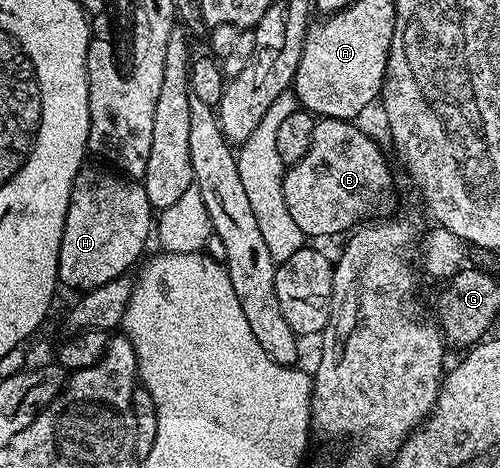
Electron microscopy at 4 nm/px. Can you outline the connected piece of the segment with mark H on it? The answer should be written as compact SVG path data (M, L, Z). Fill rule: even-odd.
M83 168L75 176L69 207L65 217L65 227L59 248L57 277L76 292L94 290L111 280L128 275L133 265L138 265L137 257L151 242L151 231L155 226L155 211L147 200L147 192L140 181L109 170L89 170Z

